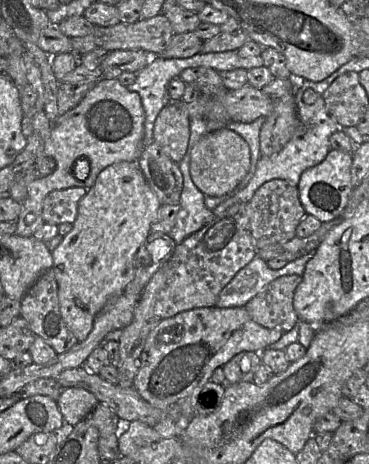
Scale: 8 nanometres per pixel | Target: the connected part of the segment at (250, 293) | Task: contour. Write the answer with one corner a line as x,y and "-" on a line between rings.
316,249
289,262
279,270
271,269
267,262
256,254
254,259
242,268
222,289
215,307
244,307
248,301
279,277
293,274
303,276
306,264
315,254

